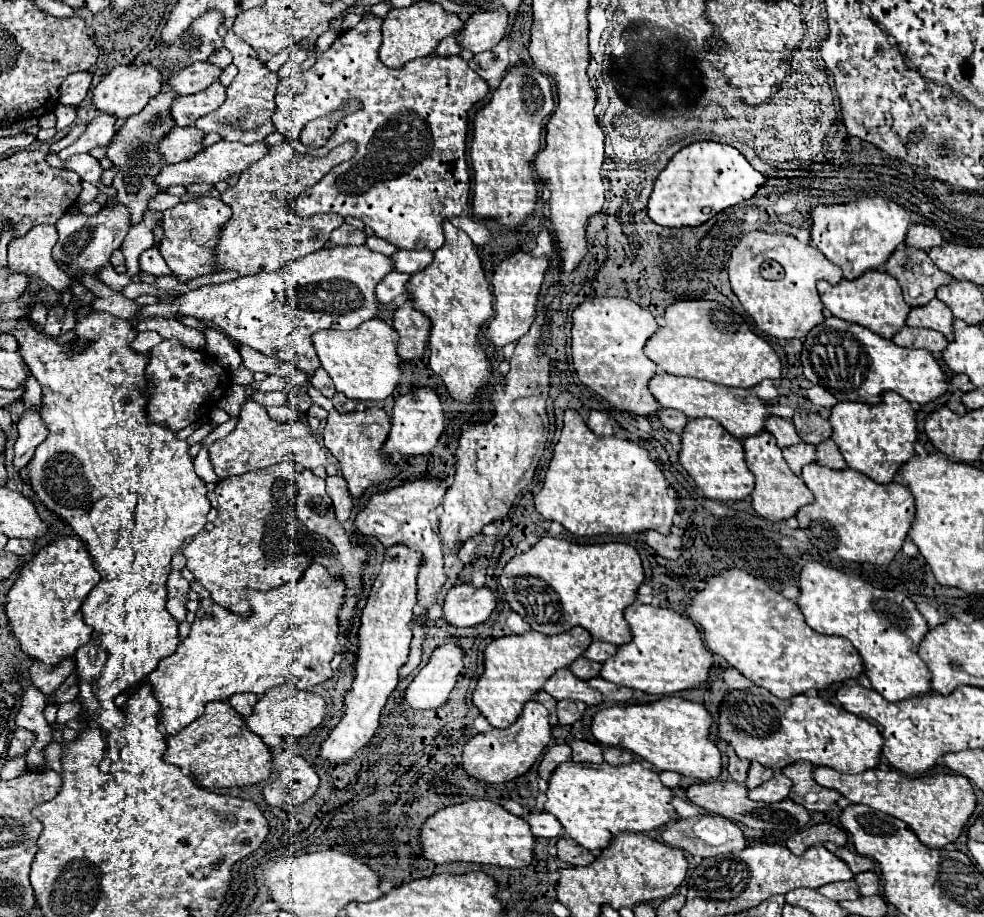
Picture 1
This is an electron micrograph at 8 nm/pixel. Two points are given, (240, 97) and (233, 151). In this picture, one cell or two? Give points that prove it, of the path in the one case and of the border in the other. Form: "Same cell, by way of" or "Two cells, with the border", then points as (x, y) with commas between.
Two cells, with the border (223, 139), (230, 142), (241, 142), (242, 144), (247, 145), (252, 145), (256, 142), (264, 141)

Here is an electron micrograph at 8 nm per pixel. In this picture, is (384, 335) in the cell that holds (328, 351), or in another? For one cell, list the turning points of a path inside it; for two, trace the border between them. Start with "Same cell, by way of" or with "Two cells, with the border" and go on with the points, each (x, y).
Same cell, by way of (370, 348)

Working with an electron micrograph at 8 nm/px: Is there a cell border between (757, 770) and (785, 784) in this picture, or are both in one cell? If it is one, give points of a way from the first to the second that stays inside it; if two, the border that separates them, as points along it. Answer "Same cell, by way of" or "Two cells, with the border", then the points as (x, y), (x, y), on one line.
Two cells, with the border (748, 789), (754, 789), (756, 786), (765, 784), (774, 776), (775, 771)

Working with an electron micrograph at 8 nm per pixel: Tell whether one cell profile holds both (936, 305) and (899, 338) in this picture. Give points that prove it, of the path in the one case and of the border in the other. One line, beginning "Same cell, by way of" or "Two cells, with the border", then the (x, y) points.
Two cells, with the border (905, 325), (913, 326), (916, 328), (933, 328), (934, 330), (937, 330), (938, 332), (944, 334), (944, 336), (946, 336), (946, 338), (949, 341)

